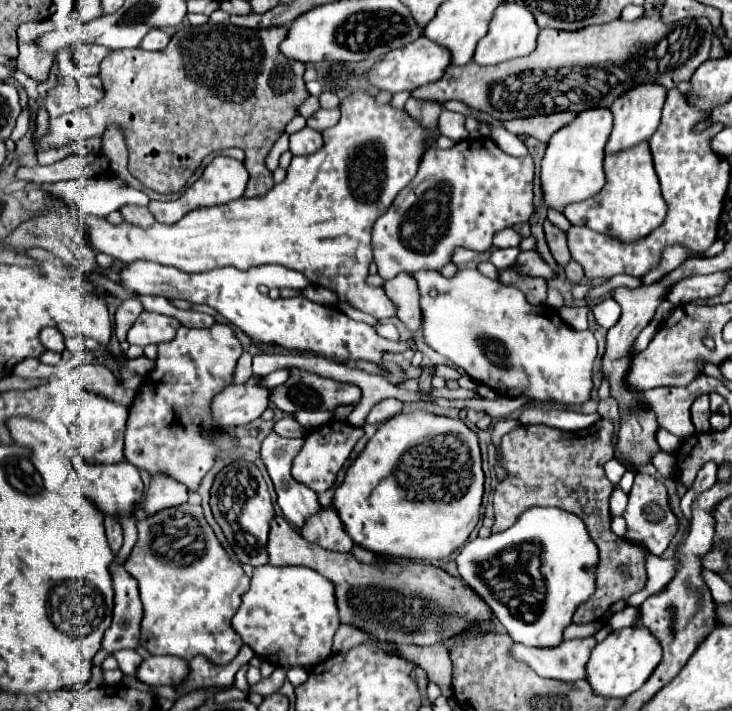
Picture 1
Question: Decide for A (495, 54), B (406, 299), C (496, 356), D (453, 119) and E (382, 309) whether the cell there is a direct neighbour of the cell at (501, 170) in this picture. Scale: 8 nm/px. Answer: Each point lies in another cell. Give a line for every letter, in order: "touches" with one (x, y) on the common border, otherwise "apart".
A: apart
B: touches (399, 275)
C: touches (426, 269)
D: touches (463, 140)
E: touches (393, 200)

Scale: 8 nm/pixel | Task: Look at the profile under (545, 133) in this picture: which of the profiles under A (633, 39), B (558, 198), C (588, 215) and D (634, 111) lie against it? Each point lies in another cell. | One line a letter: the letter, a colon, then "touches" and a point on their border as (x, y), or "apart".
A: touches (539, 113)
B: touches (562, 127)
C: apart
D: apart

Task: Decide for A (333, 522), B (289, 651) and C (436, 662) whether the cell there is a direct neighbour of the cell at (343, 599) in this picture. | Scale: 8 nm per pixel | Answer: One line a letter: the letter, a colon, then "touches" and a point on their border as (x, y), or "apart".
A: touches (319, 546)
B: touches (322, 576)
C: touches (421, 645)

